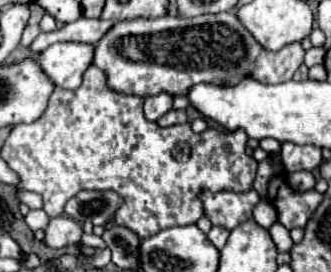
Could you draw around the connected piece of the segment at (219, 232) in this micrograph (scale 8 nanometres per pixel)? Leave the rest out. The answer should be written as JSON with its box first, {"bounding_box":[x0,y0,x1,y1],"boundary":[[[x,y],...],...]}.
{"bounding_box":[208,225,228,249],"boundary":[[[214,225],[210,231],[208,231],[208,239],[214,243],[214,247],[216,249],[222,249],[224,247],[224,243],[226,243],[226,239],[228,239],[228,229],[226,227],[218,227],[218,225]]]}

